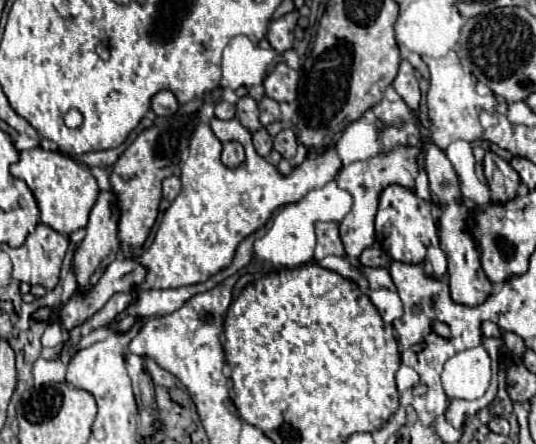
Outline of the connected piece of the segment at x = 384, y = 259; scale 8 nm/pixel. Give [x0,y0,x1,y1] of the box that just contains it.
[359,246,389,268]

